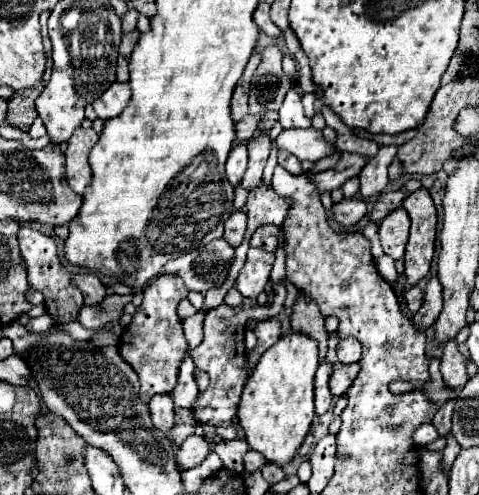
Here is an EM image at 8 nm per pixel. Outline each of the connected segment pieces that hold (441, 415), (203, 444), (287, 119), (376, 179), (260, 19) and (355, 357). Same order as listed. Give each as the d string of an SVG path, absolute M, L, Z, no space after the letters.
M452 398L450 402L446 402L446 404L436 412L436 416L434 416L434 420L432 420L432 424L436 426L440 438L446 438L446 436L450 434L450 422L452 422L450 418L452 418L454 402L456 402L456 398Z
M190 436L184 440L184 444L180 446L178 454L176 454L176 462L178 462L178 470L184 472L186 468L194 468L198 466L206 456L208 456L208 442L206 438L200 436Z
M290 90L286 94L284 104L280 106L280 124L282 128L308 128L310 120L304 114L300 94L296 90Z
M382 146L378 150L378 154L366 162L362 172L358 174L360 194L364 198L368 198L372 194L380 194L386 188L386 184L388 184L388 166L390 166L392 158L396 156L396 150L398 150L396 146Z
M264 2L258 4L258 8L256 8L256 12L254 12L254 22L256 22L258 28L260 28L264 34L268 34L270 38L278 38L278 36L282 34L282 30L270 20L270 6L264 4Z
M344 338L338 342L338 360L342 364L358 362L362 356L362 344L356 338Z

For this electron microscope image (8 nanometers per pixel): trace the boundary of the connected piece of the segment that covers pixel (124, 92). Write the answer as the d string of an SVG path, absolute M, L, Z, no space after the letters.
M114 82L96 102L94 102L94 110L98 114L100 120L108 120L118 116L130 102L130 86L128 84L120 84Z

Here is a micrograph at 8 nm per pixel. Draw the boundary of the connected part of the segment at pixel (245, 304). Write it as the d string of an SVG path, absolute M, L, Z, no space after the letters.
M284 248L276 250L276 262L272 268L272 288L274 288L274 296L270 300L270 304L260 306L256 300L244 298L240 306L228 306L228 304L220 304L218 308L210 310L206 314L204 320L204 340L202 344L192 350L192 360L194 364L208 372L210 376L210 384L204 392L198 394L198 400L194 404L194 418L198 424L212 424L212 426L230 426L236 420L236 408L238 408L238 400L244 388L244 382L248 378L248 368L246 368L246 348L244 342L240 340L244 336L246 330L246 322L252 318L270 318L276 316L282 310L282 304L286 300L286 288L280 284L280 280L286 274L286 252Z

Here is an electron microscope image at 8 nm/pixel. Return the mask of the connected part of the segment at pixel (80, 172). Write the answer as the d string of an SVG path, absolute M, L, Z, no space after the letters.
M78 128L78 132L74 132L74 136L68 140L68 148L64 152L66 178L76 194L84 194L86 184L90 184L88 154L96 142L98 134L94 132L94 128Z

